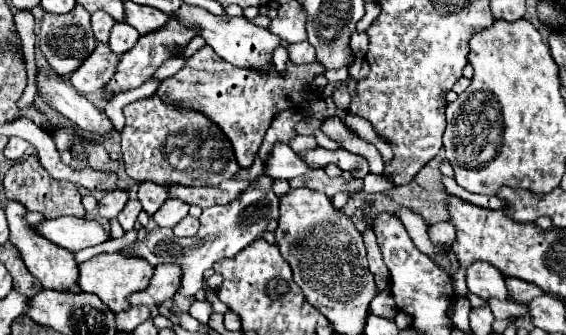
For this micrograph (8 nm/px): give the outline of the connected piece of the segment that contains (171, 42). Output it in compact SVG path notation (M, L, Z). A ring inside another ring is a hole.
M174 18L168 20L168 24L162 28L162 30L156 30L156 32L150 32L146 36L140 36L140 40L136 42L136 46L132 50L128 50L126 54L120 56L120 62L118 62L118 70L114 74L114 78L108 82L106 86L106 94L120 94L120 92L126 92L126 90L132 90L132 88L138 88L140 84L144 84L146 80L152 78L154 70L166 60L166 58L174 58L176 50L186 46L188 40L192 40L196 36L194 30L188 30L184 26L180 26Z

